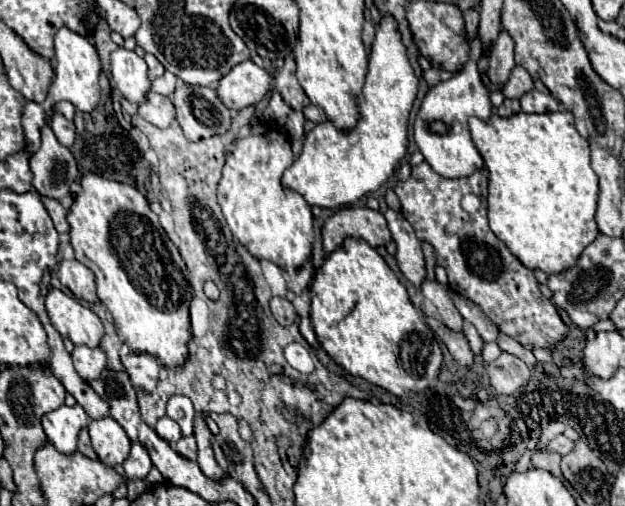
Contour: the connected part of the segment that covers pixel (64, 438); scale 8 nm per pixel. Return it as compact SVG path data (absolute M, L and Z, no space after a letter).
M64 404L42 418L42 426L50 444L60 454L66 454L66 456L76 452L78 432L86 428L86 424L88 424L88 414L78 404L72 408Z

